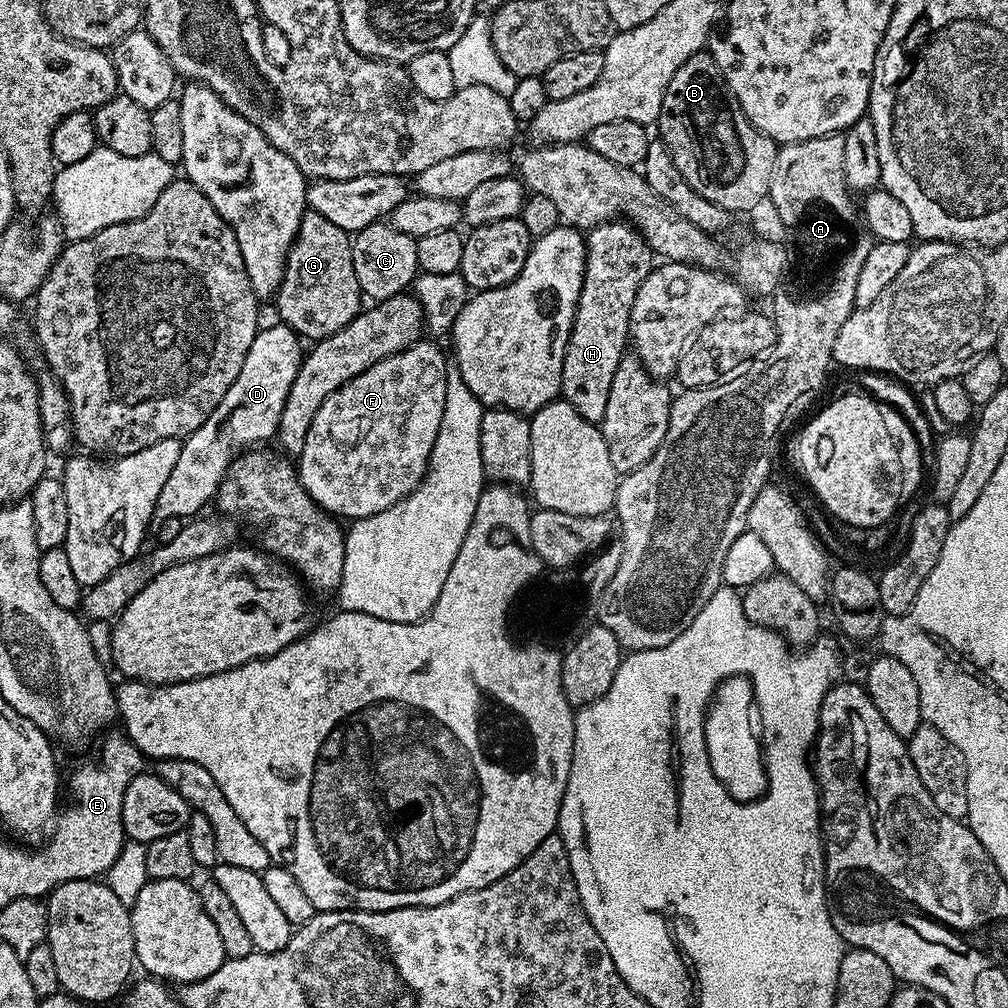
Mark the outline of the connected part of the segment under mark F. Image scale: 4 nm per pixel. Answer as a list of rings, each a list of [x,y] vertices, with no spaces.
[[[414,343],[405,352],[399,352],[390,358],[382,358],[382,362],[362,370],[362,374],[358,374],[353,380],[331,392],[326,398],[326,402],[322,402],[322,406],[318,406],[318,414],[314,414],[314,422],[310,422],[310,430],[306,430],[306,442],[298,457],[298,471],[302,486],[308,491],[310,498],[314,498],[314,502],[333,517],[345,518],[344,516],[348,516],[349,521],[354,521],[373,516],[394,506],[402,498],[406,498],[424,481],[424,476],[428,472],[428,459],[434,450],[434,442],[438,438],[438,430],[442,426],[442,414],[446,410],[446,374],[450,363],[446,352],[446,357],[444,357],[444,352],[438,345],[424,343]]]

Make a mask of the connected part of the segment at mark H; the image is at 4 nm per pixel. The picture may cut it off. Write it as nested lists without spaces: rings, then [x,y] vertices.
[[[623,219],[607,220],[597,228],[587,229],[582,290],[578,294],[576,317],[566,346],[566,358],[562,362],[560,387],[562,399],[570,402],[586,422],[599,426],[602,418],[606,418],[606,402],[610,398],[610,385],[614,383],[614,370],[618,370],[618,362],[630,344],[630,310],[634,298],[638,298],[638,286],[646,282],[653,267],[652,247],[637,228]]]

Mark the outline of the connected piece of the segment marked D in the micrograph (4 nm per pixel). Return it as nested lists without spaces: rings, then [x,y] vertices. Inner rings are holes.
[[[275,322],[269,326],[261,327],[257,332],[254,342],[250,342],[250,350],[246,350],[246,362],[242,362],[242,370],[238,370],[238,378],[230,382],[230,390],[222,394],[222,402],[218,402],[216,409],[198,426],[198,430],[191,432],[189,436],[183,437],[178,454],[178,463],[174,470],[170,470],[170,478],[162,486],[158,494],[158,502],[154,506],[153,521],[159,522],[166,518],[195,517],[203,513],[208,504],[208,499],[215,497],[220,490],[220,484],[226,479],[228,468],[237,456],[249,451],[253,446],[260,446],[263,440],[268,440],[277,435],[280,430],[280,419],[282,418],[282,406],[286,406],[286,398],[290,394],[290,386],[294,386],[294,378],[298,378],[298,370],[302,359],[302,348],[300,352],[301,337],[297,336],[293,328],[289,328],[283,322]]]

